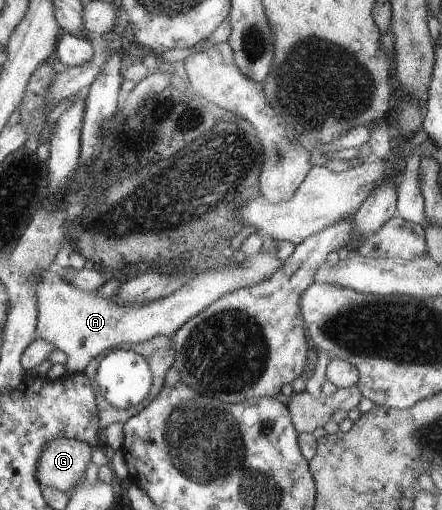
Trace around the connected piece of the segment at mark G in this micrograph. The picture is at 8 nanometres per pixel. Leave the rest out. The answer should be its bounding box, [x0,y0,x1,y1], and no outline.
[38,438,93,493]

